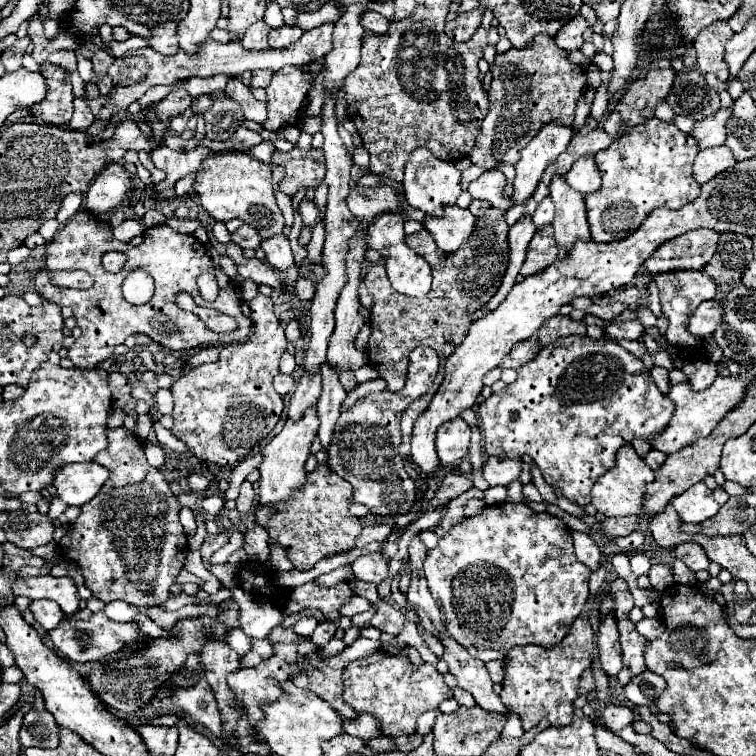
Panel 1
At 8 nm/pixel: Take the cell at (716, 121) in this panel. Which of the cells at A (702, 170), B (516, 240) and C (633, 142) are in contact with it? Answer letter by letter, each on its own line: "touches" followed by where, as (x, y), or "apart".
A: touches (712, 147)
B: apart
C: touches (696, 141)

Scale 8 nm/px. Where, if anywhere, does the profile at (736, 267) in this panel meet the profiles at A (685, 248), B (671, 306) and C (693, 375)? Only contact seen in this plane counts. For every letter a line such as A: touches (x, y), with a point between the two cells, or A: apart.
A: touches (714, 252)
B: touches (710, 277)
C: apart

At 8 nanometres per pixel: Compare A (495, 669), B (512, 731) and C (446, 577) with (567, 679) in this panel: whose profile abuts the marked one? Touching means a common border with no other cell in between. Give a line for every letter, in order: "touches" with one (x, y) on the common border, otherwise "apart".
A: touches (504, 671)
B: touches (518, 715)
C: touches (543, 645)

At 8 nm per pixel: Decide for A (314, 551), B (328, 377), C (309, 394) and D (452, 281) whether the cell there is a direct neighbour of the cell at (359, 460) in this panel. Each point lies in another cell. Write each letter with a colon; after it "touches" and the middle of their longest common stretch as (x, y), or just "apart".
A: touches (343, 478)
B: touches (332, 439)
C: apart
D: touches (409, 363)

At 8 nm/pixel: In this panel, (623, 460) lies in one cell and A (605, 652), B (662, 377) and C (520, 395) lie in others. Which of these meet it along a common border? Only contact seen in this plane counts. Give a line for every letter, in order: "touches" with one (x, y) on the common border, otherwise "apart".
A: apart
B: apart
C: touches (605, 471)

